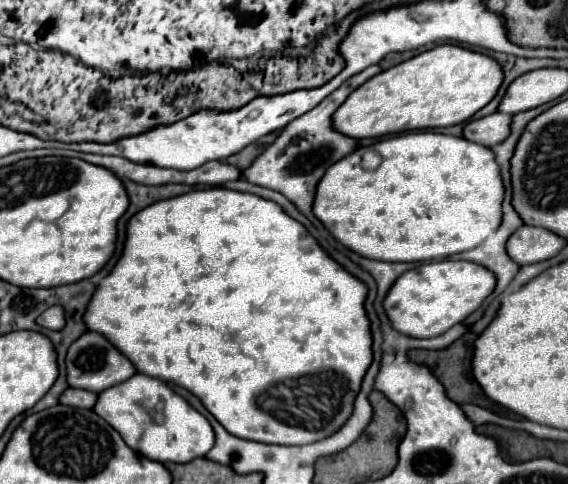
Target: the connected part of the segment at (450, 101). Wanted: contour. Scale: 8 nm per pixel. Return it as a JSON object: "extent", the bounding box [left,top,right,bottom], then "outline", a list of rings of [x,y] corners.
{"extent":[332,44,502,140],"outline":[[[442,44],[364,82],[342,102],[332,122],[336,130],[356,140],[454,126],[470,120],[486,106],[496,96],[502,78],[502,68],[494,58],[462,46]]]}

